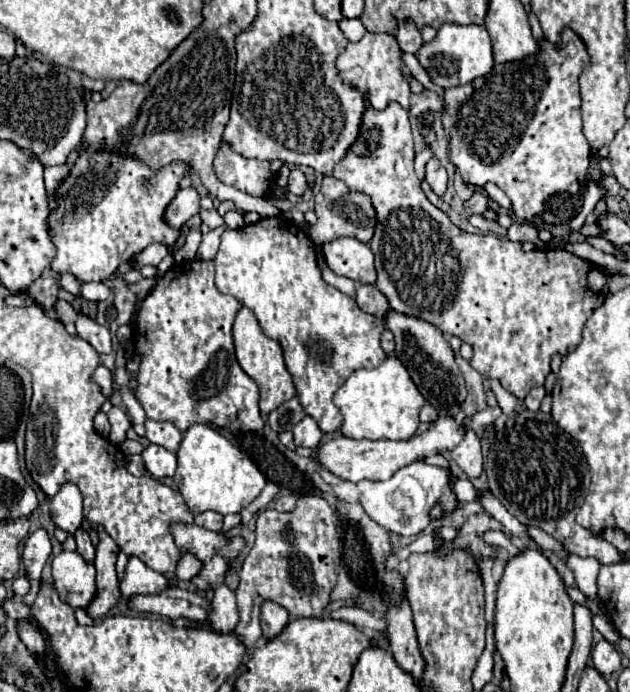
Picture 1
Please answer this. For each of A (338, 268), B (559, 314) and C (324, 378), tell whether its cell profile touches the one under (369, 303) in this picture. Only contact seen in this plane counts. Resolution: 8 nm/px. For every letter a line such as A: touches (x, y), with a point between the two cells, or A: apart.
A: touches (366, 282)
B: touches (382, 294)
C: touches (364, 310)

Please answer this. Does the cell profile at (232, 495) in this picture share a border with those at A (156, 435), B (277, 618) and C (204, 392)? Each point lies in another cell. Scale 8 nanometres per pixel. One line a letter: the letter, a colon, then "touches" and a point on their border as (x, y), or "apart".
A: touches (180, 443)
B: apart
C: touches (194, 423)

